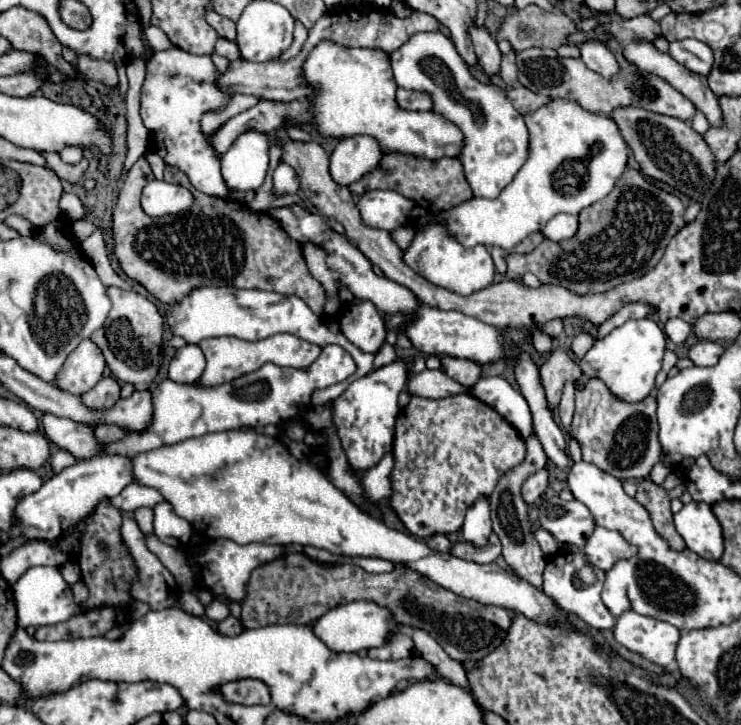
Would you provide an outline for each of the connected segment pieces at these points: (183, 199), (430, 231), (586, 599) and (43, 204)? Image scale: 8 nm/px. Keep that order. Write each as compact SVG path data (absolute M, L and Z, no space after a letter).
M150 181L142 191L142 209L148 217L168 217L192 209L194 197L186 187Z
M432 225L414 235L412 245L404 253L404 261L412 271L422 275L430 283L444 287L448 291L454 291L458 295L472 295L472 293L488 287L494 279L494 263L484 245L466 249L456 239L448 237L446 231L438 225Z
M564 551L564 561L562 565L556 563L556 559L550 559L548 565L546 565L546 571L544 571L544 587L542 591L548 593L548 597L552 597L552 601L556 601L556 605L560 605L560 609L564 609L564 613L568 615L576 615L580 617L584 623L588 623L590 627L594 629L614 629L616 625L616 617L606 609L606 605L602 603L600 599L600 593L602 593L602 579L604 579L604 573L602 571L594 571L596 573L596 583L592 585L586 585L586 587L576 587L574 581L576 581L576 573L586 567L586 559L580 551Z
M4 161L6 167L18 171L22 179L20 197L2 215L20 215L28 219L34 227L44 227L46 223L58 219L58 201L62 197L62 181L46 167L20 161Z

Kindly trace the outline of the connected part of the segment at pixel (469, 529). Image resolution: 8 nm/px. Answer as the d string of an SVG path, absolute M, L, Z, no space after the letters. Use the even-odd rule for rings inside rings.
M480 497L476 501L476 505L472 505L472 509L468 509L468 513L466 513L466 521L462 525L462 535L468 543L482 547L488 541L490 533L492 533L490 503L488 503L488 497Z

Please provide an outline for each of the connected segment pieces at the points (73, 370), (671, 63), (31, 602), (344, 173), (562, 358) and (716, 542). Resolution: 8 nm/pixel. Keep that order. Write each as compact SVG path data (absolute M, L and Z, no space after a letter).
M84 339L68 355L56 385L64 391L82 395L100 381L104 369L106 369L106 361L104 355L100 353L100 347L92 343L92 339Z
M602 17L602 19L600 19L600 23L610 23L610 25L612 25L612 31L618 33L618 41L620 41L620 45L622 45L622 53L624 53L624 57L626 57L628 61L632 61L640 71L654 73L654 75L662 77L664 81L668 81L668 83L670 83L674 89L678 89L686 99L690 99L690 101L696 105L696 109L700 109L700 111L706 115L706 119L708 119L708 123L710 123L712 127L720 127L720 125L724 125L722 109L720 109L718 99L716 99L716 95L712 93L712 89L708 89L706 77L702 77L702 75L698 75L698 73L692 73L692 71L684 69L684 67L682 67L680 63L676 63L668 53L660 53L660 51L656 51L652 43L640 41L638 37L634 37L634 33L620 29L620 23L622 23L622 21L624 21L624 19L620 19L620 17Z
M30 567L14 585L12 585L16 609L18 609L18 625L20 627L42 627L42 625L54 625L60 621L70 619L72 615L80 613L82 609L72 599L70 585L62 579L58 567Z
M344 137L330 155L330 173L336 183L350 185L372 173L382 157L384 153L380 153L380 145L372 137Z
M556 349L550 353L550 357L540 367L540 381L544 385L544 393L546 393L550 411L554 411L556 405L560 403L564 381L568 381L568 379L576 381L580 375L582 375L582 371L580 371L578 363L568 353L564 353L562 349Z
M690 501L674 515L676 531L686 541L686 547L704 559L720 559L724 553L724 539L720 523L708 503Z

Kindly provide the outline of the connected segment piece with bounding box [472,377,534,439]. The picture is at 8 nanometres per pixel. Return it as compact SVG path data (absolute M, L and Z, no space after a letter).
M482 377L472 387L472 395L476 399L488 403L492 409L496 409L508 423L512 423L518 429L518 433L524 439L534 433L532 413L528 409L528 403L524 401L522 393L516 391L506 379Z

